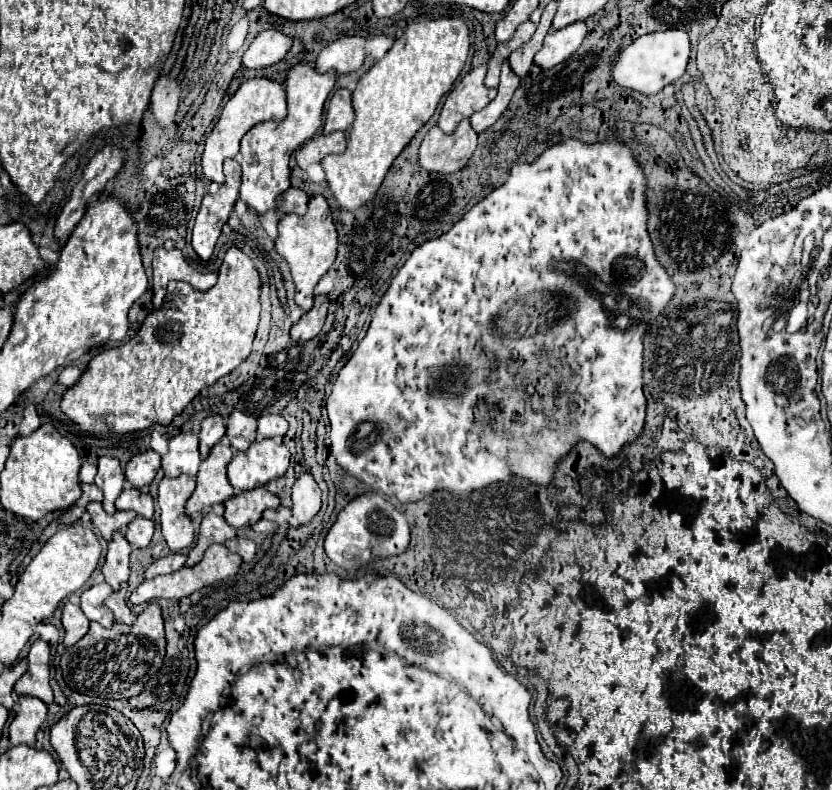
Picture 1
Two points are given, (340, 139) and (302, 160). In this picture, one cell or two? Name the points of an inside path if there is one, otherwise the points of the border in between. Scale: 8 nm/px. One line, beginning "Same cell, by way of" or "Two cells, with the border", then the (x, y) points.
Same cell, by way of (310, 150)

